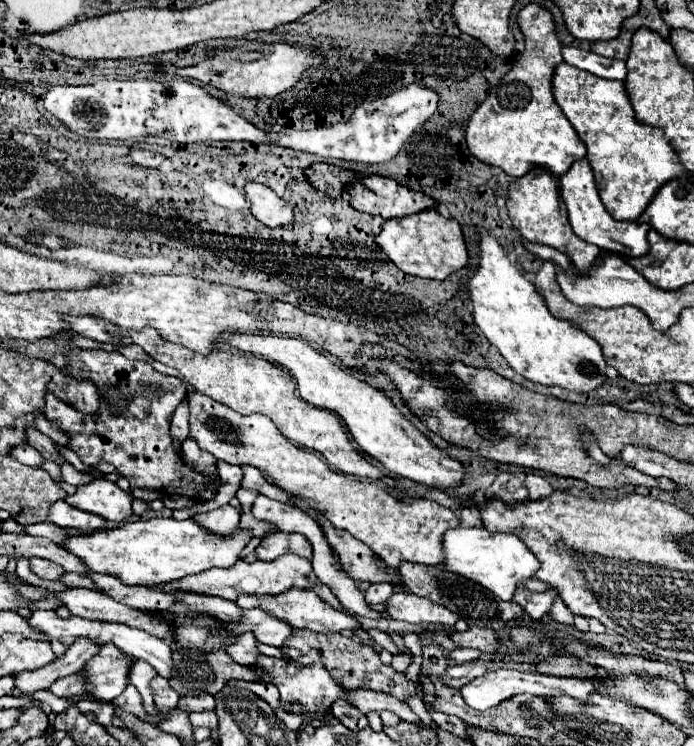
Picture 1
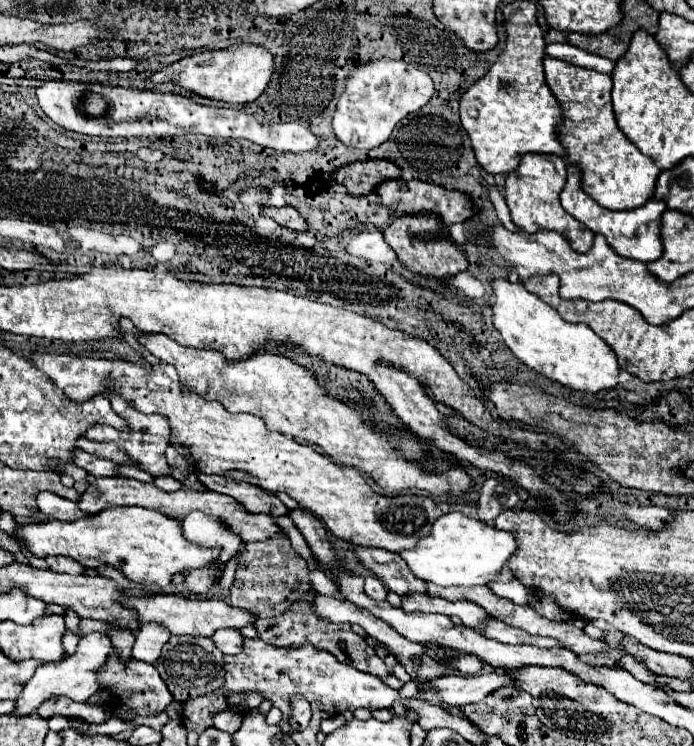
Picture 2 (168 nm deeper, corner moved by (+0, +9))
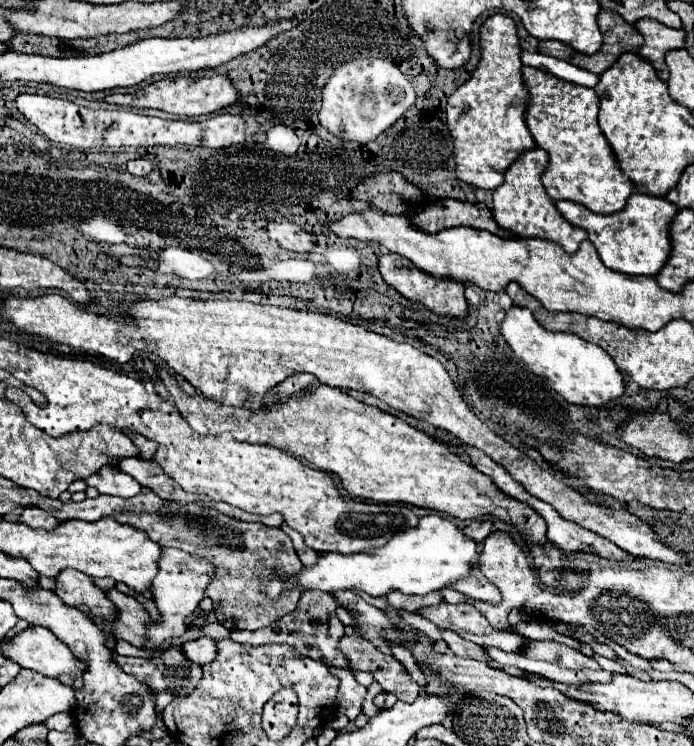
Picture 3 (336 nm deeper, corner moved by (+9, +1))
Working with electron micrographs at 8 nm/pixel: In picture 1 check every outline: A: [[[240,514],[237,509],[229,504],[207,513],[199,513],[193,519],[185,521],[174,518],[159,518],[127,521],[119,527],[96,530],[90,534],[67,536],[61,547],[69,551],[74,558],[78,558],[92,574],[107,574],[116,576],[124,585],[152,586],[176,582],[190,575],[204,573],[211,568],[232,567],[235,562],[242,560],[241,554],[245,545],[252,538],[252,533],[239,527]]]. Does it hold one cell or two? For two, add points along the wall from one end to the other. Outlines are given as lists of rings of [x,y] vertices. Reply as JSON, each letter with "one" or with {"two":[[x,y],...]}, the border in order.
{"A":{"two":[[191,520],[200,524],[210,533],[218,534],[222,537],[234,535],[239,527]]}}

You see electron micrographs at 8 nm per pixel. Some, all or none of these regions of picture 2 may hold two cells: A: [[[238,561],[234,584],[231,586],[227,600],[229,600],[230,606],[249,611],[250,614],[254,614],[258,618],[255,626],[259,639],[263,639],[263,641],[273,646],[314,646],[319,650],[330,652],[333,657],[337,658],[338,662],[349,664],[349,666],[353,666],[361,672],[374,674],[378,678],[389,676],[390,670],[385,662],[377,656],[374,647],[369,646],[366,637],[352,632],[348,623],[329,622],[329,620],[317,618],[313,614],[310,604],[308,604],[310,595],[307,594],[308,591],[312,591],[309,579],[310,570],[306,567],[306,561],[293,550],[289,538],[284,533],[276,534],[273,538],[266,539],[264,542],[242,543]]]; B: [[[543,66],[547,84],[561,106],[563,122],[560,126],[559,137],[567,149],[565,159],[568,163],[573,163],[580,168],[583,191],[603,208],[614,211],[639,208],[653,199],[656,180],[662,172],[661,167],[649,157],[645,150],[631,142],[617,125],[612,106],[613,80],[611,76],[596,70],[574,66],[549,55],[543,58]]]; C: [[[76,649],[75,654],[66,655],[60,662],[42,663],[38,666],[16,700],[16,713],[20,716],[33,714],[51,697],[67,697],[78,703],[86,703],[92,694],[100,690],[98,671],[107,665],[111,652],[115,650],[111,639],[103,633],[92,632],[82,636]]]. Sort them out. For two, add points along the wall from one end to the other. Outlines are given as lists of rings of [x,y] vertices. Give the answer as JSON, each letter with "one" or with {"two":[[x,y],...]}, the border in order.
{"A":{"two":[[306,594],[297,599],[282,613],[271,617],[258,618]]},"B":"one","C":"one"}

